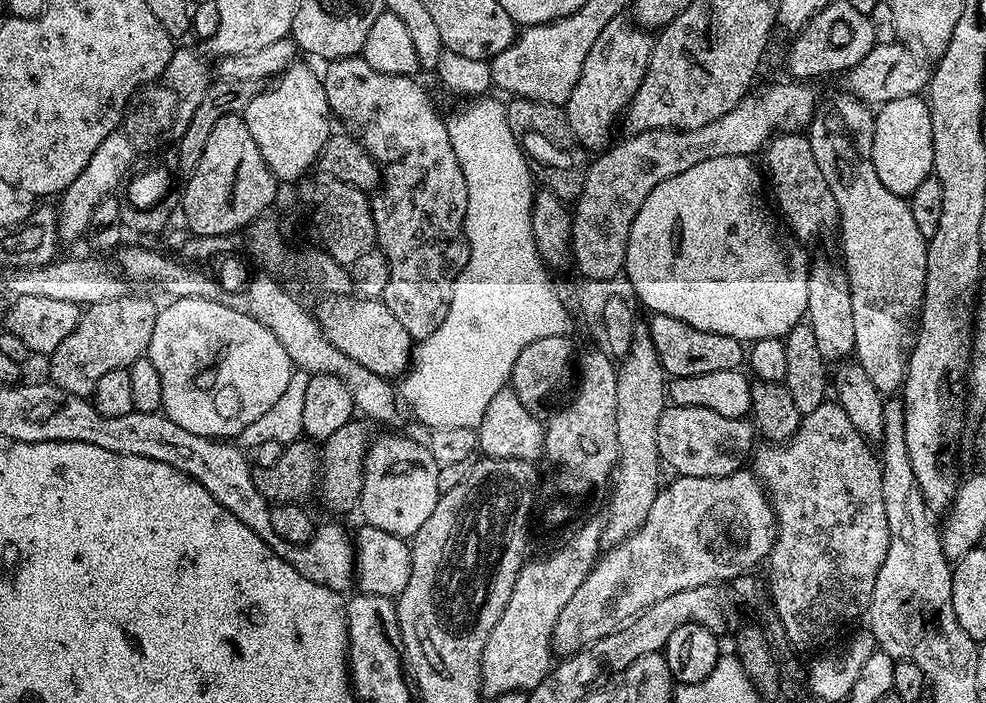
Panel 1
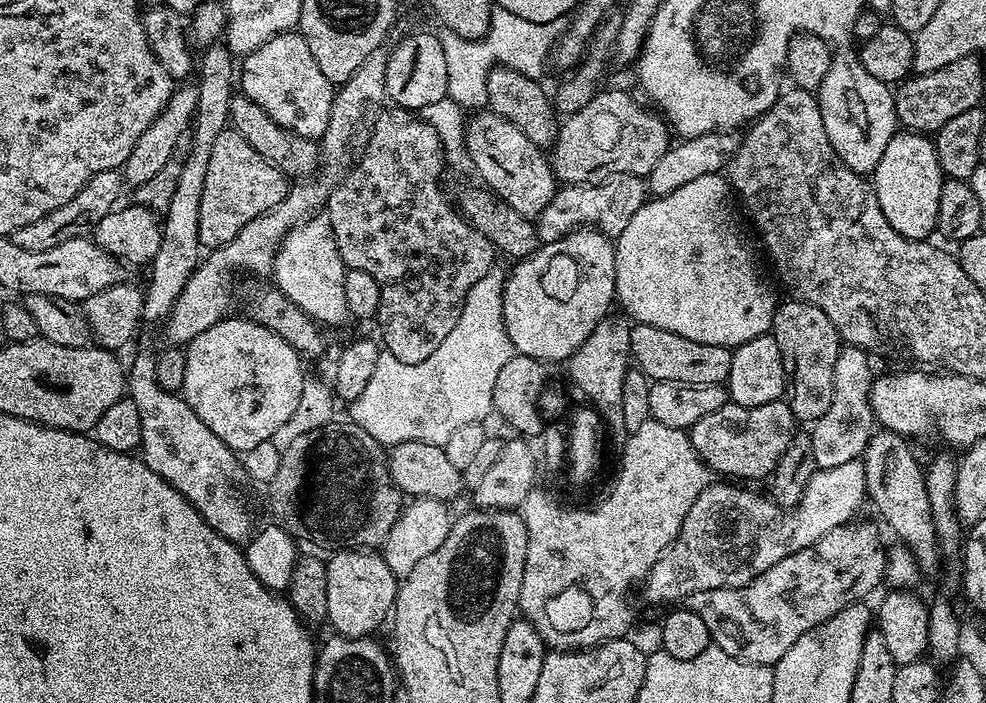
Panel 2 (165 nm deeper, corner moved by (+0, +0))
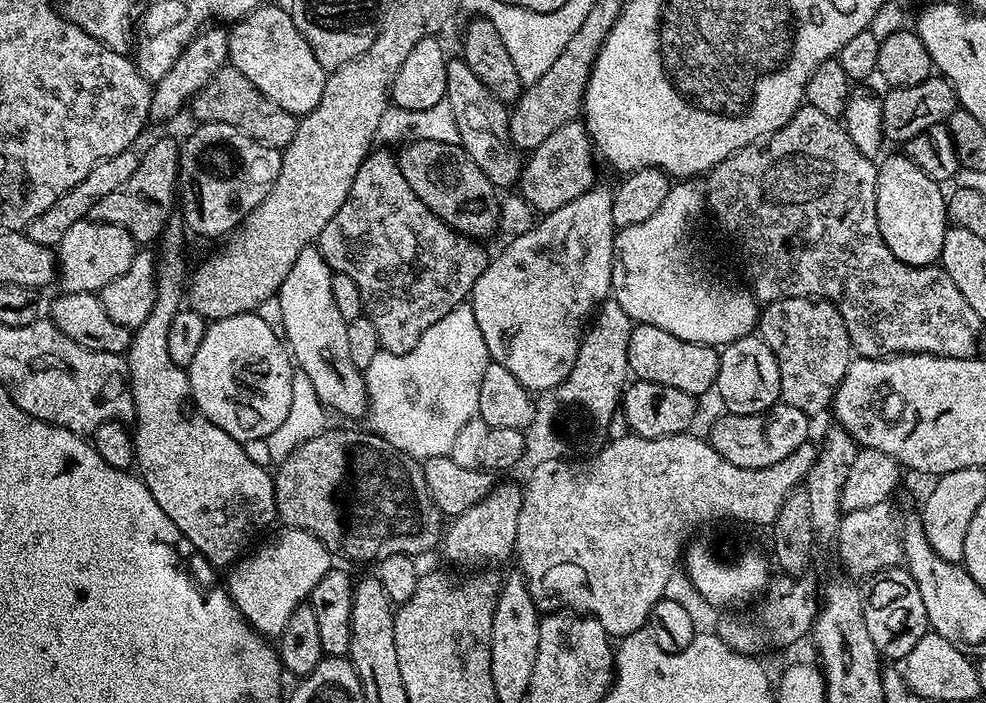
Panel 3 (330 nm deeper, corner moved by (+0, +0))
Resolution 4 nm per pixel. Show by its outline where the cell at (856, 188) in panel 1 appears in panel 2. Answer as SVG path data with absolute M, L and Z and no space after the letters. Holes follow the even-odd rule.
M837 55L830 62L830 68L825 71L815 93L816 105L822 114L822 126L826 128L826 138L833 153L843 167L855 174L875 173L878 162L882 158L882 150L886 150L886 142L898 131L896 118L896 98L893 89L883 84L874 74L870 74L859 59Z

